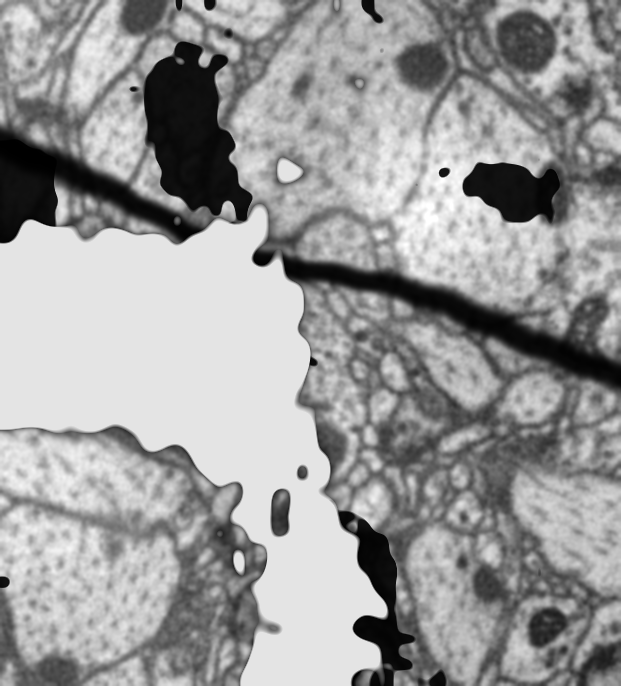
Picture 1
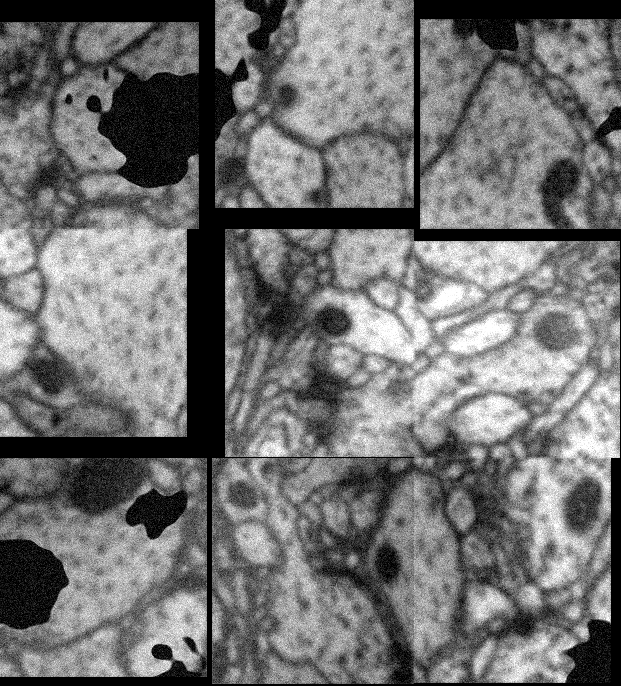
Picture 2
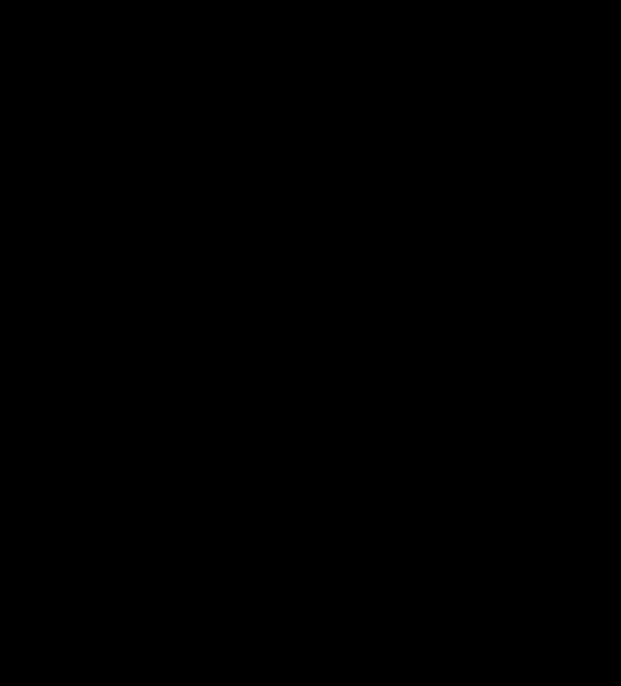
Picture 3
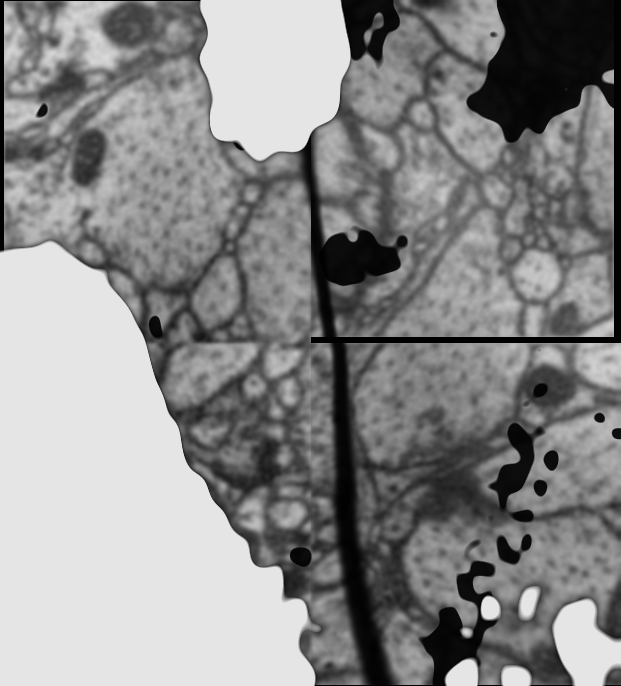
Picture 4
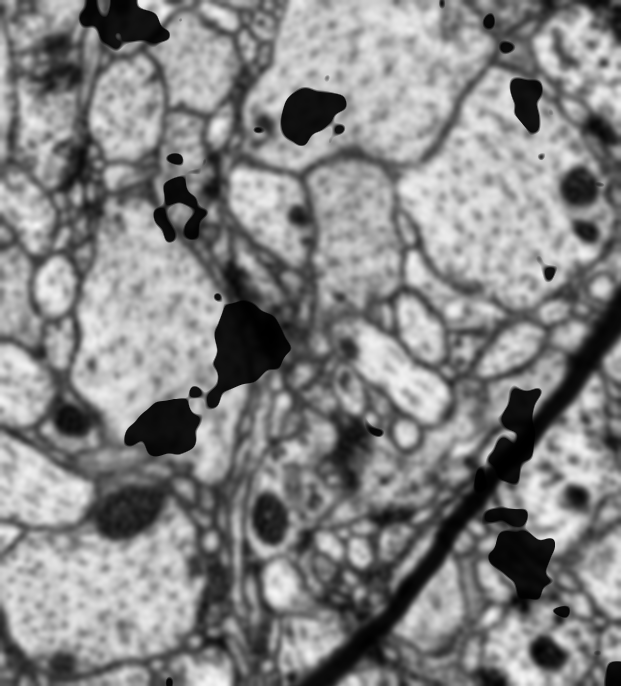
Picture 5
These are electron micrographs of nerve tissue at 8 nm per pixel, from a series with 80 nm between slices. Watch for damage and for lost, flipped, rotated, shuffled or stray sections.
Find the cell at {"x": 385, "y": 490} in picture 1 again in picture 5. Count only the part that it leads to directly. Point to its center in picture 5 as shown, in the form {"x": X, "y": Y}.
{"x": 360, "y": 551}

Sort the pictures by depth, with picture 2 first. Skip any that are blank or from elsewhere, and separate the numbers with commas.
2, 5, 4, 1

